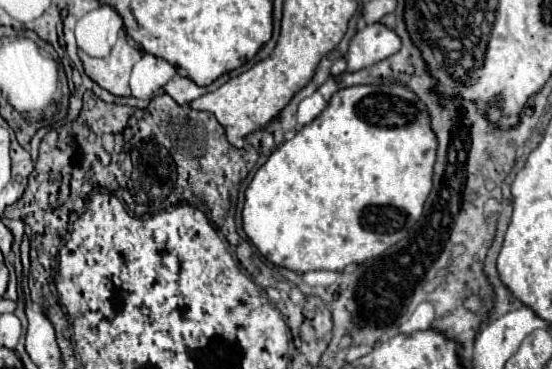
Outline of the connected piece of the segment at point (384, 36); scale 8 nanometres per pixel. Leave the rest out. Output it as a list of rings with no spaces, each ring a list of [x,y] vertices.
[[[371,24],[365,30],[357,32],[345,54],[347,72],[357,72],[393,56],[401,48],[399,36],[383,24]]]

